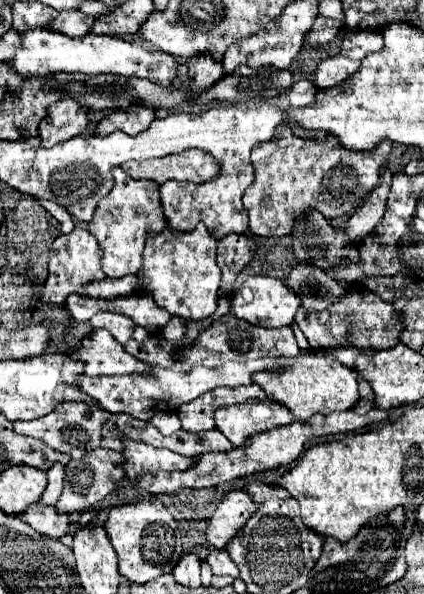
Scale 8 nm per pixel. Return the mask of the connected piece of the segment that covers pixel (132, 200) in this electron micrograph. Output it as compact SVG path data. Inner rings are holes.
M116 166L112 170L114 186L106 198L102 198L94 210L94 218L90 220L88 230L102 246L102 270L106 276L120 278L126 274L136 274L142 266L142 250L146 240L146 230L160 232L166 224L158 194L158 182L154 180L134 180L126 176L126 172Z

